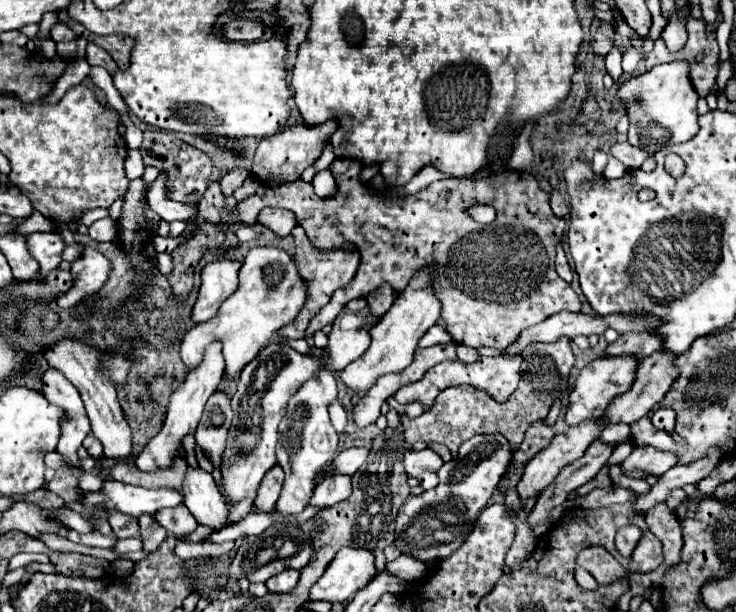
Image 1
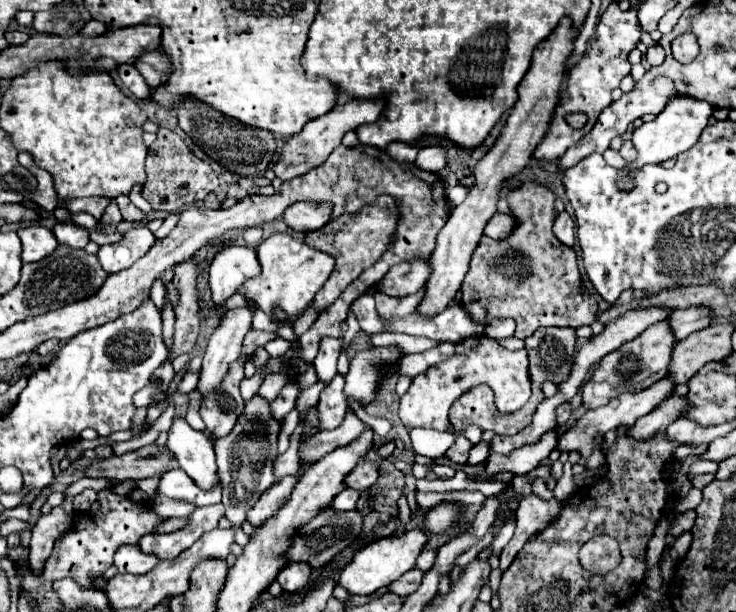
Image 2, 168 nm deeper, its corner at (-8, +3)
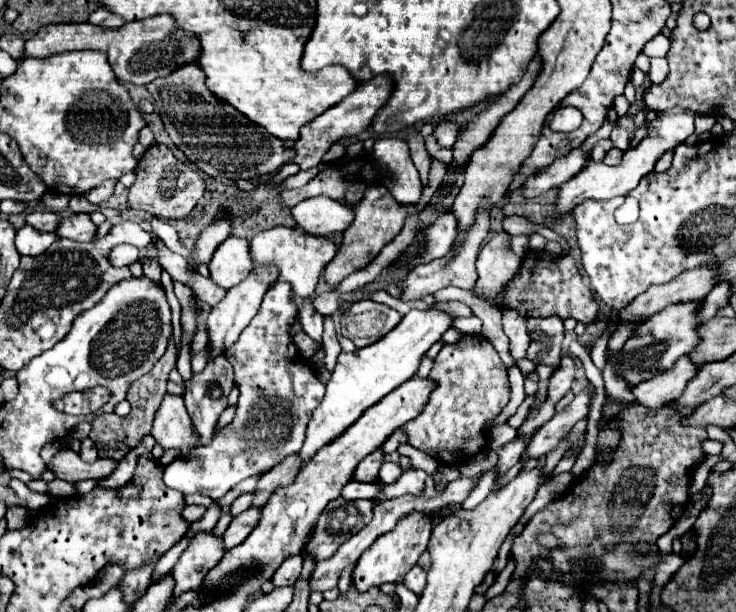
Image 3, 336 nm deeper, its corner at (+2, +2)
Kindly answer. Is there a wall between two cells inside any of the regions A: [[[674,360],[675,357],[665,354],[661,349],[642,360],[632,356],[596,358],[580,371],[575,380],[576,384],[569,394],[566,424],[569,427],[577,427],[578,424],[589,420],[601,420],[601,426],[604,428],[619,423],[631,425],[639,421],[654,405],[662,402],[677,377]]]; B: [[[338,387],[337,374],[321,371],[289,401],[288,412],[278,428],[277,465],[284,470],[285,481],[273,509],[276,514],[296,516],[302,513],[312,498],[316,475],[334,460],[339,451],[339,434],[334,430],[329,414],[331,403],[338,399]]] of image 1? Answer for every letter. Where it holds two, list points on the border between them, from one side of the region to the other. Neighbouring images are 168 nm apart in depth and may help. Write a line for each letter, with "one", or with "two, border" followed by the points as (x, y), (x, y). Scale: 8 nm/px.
A: two, border (639, 360), (634, 368), (630, 386), (607, 405), (600, 417), (601, 419)
B: one

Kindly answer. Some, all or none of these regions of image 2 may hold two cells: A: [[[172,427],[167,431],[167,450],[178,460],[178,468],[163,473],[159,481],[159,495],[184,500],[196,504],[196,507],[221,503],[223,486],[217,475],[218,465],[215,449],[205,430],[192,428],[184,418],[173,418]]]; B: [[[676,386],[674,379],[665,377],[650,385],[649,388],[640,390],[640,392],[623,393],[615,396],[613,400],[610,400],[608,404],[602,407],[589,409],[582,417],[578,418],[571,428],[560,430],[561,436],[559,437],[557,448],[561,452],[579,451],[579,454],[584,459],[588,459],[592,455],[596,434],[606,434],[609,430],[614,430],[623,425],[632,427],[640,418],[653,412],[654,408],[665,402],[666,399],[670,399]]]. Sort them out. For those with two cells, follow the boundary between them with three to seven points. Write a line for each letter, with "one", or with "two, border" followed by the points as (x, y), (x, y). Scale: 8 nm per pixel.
A: two, border (178, 467), (204, 489), (212, 487), (218, 476)
B: one

